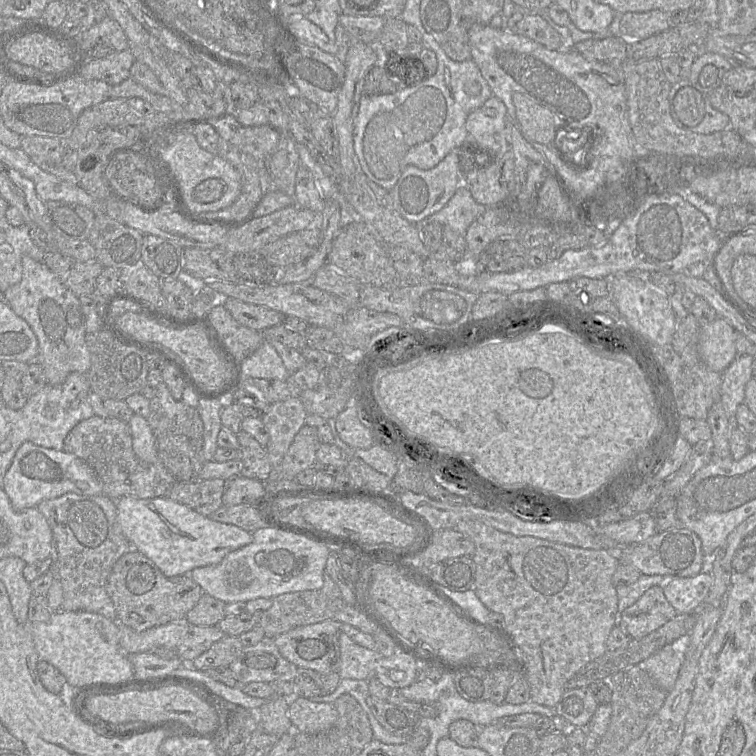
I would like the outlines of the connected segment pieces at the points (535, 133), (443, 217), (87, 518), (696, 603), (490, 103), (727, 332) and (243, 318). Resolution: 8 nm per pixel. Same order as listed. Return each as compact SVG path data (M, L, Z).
M515 92L512 99L519 130L538 143L552 143L555 139L554 114L524 93Z
M462 182L454 195L439 211L414 225L417 226L421 234L421 227L425 223L438 222L443 227L449 227L465 237L469 226L485 208L473 198L469 188Z
M66 493L54 499L42 500L37 505L51 527L59 561L58 578L63 589L59 611L93 612L117 621L106 584L116 561L131 551L132 546L118 523L116 501L105 494Z
M708 571L696 576L676 577L666 582L663 592L678 614L693 613L703 605L714 578Z
M496 96L490 97L480 108L471 112L465 122L466 129L474 144L471 147L476 150L477 145L484 150L477 154L478 169L486 167L493 160L496 153L500 152L506 147L507 135L506 135L506 119L507 108L505 104Z
M722 318L701 326L698 352L710 370L723 373L734 361L738 355L735 346L738 333Z
M235 298L220 300L223 300L225 308L237 322L257 331L281 324L287 317L265 306L246 303Z

